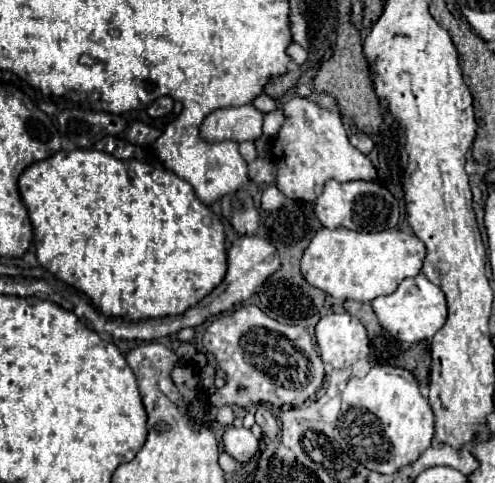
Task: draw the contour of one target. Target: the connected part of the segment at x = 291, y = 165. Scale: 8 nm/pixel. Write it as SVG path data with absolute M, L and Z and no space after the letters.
M291 98L283 104L285 122L275 136L273 156L277 164L277 188L291 200L317 200L325 180L375 180L371 160L351 146L339 112L319 106L309 98Z

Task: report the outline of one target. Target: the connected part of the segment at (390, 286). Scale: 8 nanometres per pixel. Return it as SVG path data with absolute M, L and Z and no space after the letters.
M319 228L301 258L301 274L311 286L321 288L333 298L371 302L375 296L395 292L401 280L417 276L423 260L425 244L415 234L403 230L391 228L363 234L349 228Z

